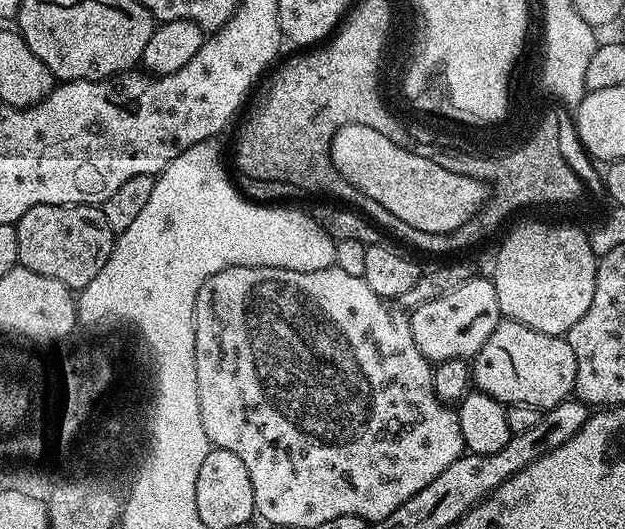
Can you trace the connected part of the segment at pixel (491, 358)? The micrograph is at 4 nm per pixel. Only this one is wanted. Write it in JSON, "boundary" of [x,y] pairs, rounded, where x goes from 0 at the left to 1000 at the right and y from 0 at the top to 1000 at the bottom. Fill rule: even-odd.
{"boundary":[[[803,605],[755,679],[754,722],[808,767],[843,764],[870,779],[917,745],[922,701],[920,665],[914,665],[909,637],[856,628],[843,612]]]}

